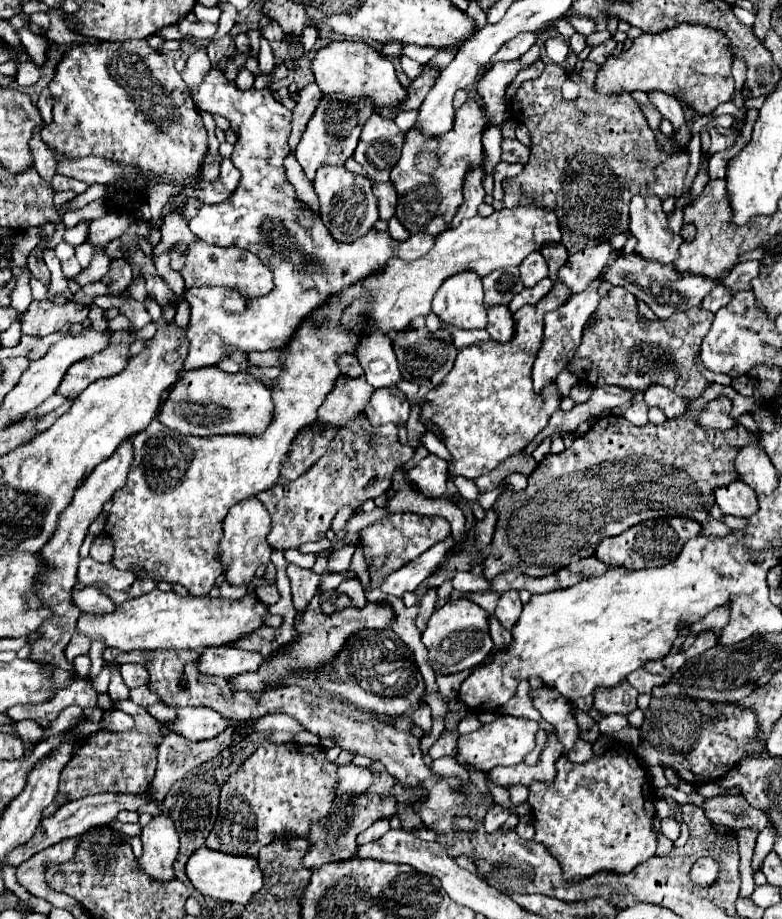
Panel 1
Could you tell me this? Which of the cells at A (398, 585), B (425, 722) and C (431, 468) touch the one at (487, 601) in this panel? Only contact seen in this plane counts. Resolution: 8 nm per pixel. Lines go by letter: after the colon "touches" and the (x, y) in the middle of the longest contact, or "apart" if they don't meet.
A: apart
B: apart
C: apart

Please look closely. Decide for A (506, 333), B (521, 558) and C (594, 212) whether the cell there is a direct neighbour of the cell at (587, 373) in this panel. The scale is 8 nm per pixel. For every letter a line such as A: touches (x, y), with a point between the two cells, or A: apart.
A: apart
B: touches (701, 395)
C: apart

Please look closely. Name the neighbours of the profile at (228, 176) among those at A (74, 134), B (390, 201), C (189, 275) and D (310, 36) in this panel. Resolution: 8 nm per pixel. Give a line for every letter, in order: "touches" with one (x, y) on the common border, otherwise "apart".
A: touches (195, 193)
B: apart
C: apart
D: apart

